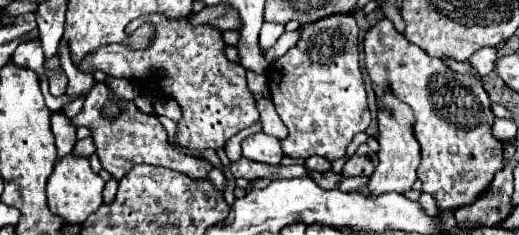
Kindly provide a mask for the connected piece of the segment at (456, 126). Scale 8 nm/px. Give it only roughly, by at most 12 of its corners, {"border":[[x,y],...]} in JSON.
{"border":[[388,18],[364,36],[376,100],[414,112],[418,178],[440,210],[502,168],[482,84]]}

